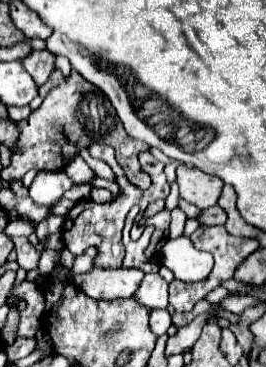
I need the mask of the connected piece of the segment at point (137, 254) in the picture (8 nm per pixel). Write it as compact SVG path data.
M134 207L130 213L128 213L128 217L126 217L126 227L124 227L124 247L126 247L126 257L124 257L124 261L122 261L122 267L126 268L141 268L141 270L147 272L156 272L159 271L161 264L158 260L150 260L144 257L144 247L148 245L148 241L150 241L150 235L152 235L152 227L148 225L146 229L144 229L144 233L138 237L138 239L132 239L130 237L130 229L132 229L132 225L134 225L134 219L136 219L136 215L138 215L138 207Z

